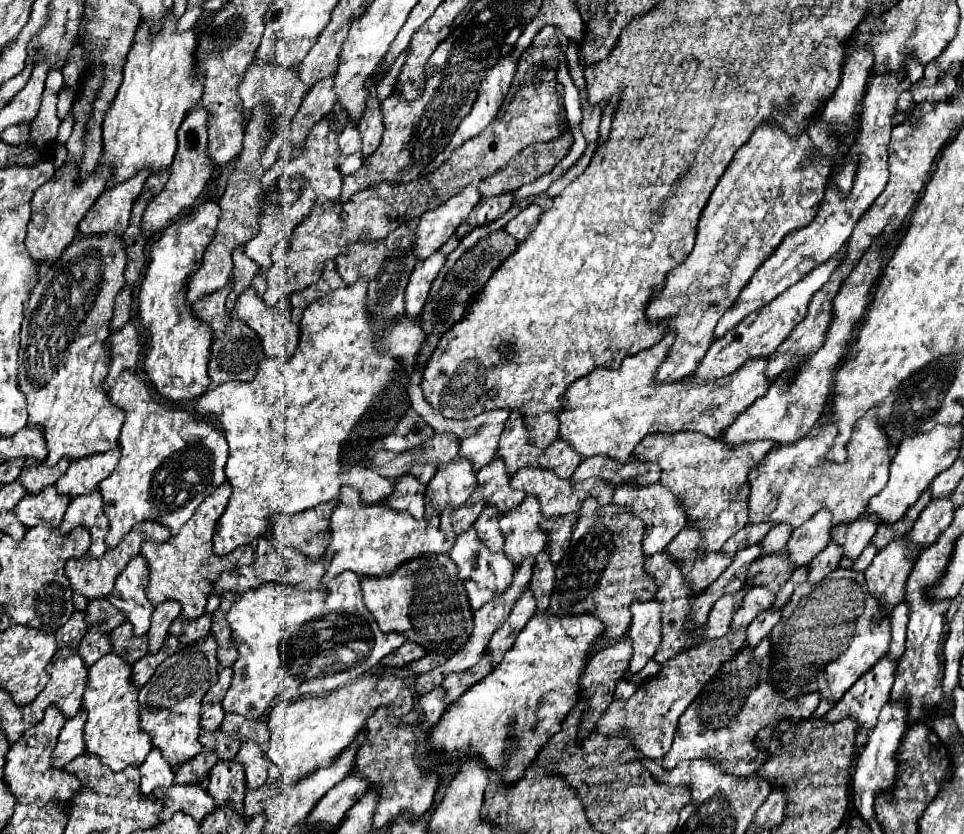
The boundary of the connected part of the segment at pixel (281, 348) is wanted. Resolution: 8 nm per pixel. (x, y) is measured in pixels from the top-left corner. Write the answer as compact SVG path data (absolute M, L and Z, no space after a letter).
M250 289L250 293L246 293L246 297L236 301L236 305L232 309L232 317L236 321L248 325L260 337L264 358L277 358L278 367L294 355L298 337L300 337L300 327L290 319L290 303L288 301L282 301L276 307L266 307L266 305L262 305L260 297L256 297L254 289Z

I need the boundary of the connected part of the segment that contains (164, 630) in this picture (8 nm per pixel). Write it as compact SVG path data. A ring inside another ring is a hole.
M166 601L154 609L150 617L150 629L148 629L148 653L150 655L158 653L158 649L162 647L168 635L168 627L178 617L178 613L180 613L180 605L176 601Z

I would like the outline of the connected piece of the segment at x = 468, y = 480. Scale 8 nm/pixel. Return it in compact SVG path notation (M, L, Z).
M454 459L450 463L446 463L444 467L440 467L438 473L434 475L434 479L426 487L426 513L424 513L424 519L430 519L434 513L442 513L446 507L456 509L456 507L466 505L468 497L474 493L474 485L478 485L478 483L476 483L476 475L472 471L470 461Z

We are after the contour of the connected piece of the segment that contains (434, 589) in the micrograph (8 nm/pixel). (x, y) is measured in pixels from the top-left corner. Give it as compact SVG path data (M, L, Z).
M448 555L418 557L418 559L402 565L402 569L398 569L396 573L392 573L386 579L364 577L362 595L364 595L366 609L372 613L372 617L376 619L376 623L380 625L380 629L384 633L392 633L392 631L402 633L402 635L406 635L408 641L418 643L428 653L444 653L444 655L452 657L472 635L472 629L474 629L472 607L468 603L466 589L458 577L458 567Z

